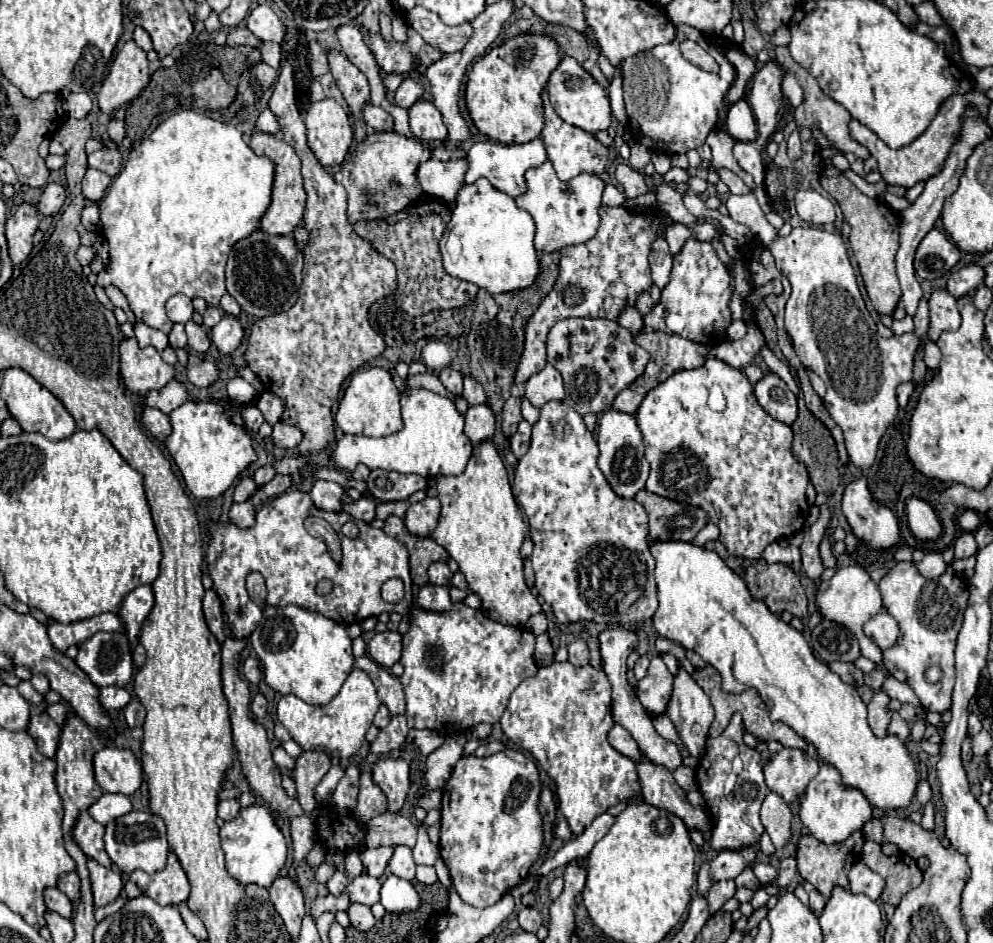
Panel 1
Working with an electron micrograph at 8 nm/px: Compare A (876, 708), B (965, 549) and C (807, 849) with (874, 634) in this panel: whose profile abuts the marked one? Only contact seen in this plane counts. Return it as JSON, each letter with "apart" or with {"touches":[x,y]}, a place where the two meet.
{"A":"apart","B":"apart","C":"apart"}

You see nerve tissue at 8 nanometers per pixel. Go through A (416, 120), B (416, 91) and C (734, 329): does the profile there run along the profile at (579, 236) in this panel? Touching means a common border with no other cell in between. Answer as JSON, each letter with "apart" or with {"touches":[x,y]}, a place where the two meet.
{"A":"apart","B":"apart","C":"apart"}

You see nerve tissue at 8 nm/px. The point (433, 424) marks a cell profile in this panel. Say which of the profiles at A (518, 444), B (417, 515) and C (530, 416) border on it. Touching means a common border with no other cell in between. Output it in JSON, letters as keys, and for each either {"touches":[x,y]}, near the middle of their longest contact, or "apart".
{"A":"apart","B":"apart","C":"apart"}

